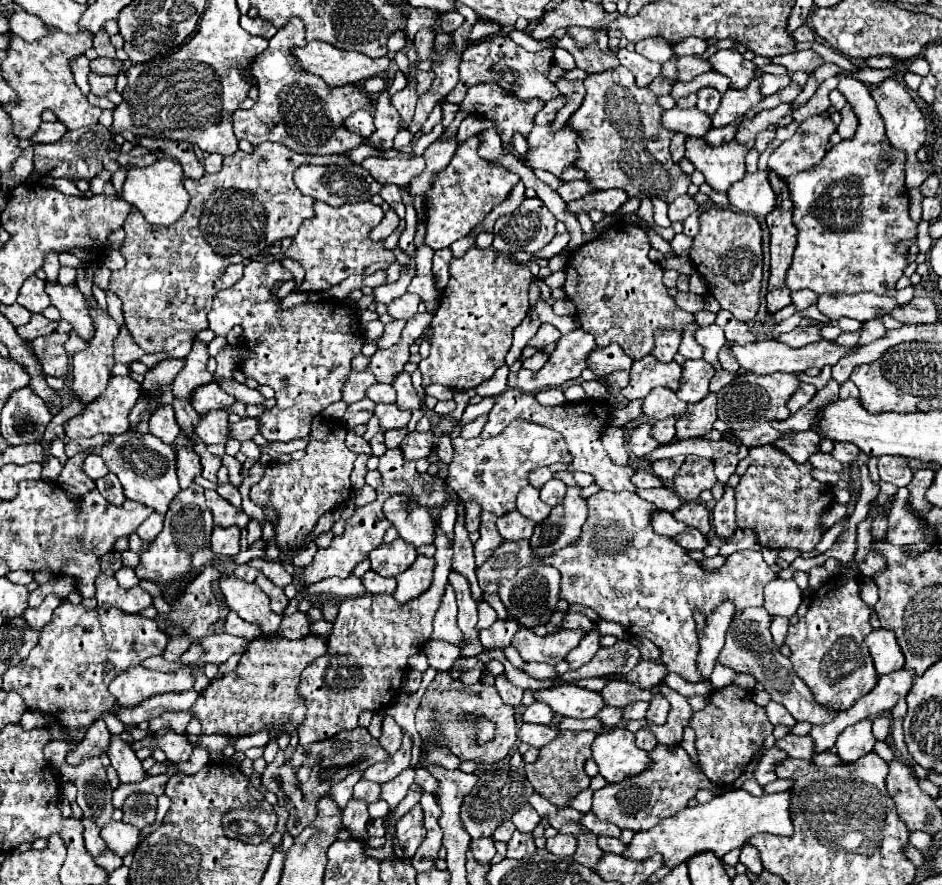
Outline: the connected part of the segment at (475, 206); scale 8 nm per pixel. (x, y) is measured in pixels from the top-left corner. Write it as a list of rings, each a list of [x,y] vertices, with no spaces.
[[[473,135],[467,141],[459,143],[451,163],[437,173],[429,193],[425,193],[425,219],[427,219],[427,235],[425,243],[431,249],[449,247],[453,241],[471,233],[475,225],[479,225],[487,213],[503,203],[517,183],[517,175],[513,175],[505,167],[497,167],[477,155],[479,137]]]

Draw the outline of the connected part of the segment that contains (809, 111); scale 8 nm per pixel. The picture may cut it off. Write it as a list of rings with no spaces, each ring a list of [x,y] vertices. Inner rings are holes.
[[[829,77],[829,79],[825,79],[821,85],[819,85],[819,89],[815,91],[815,95],[805,103],[805,105],[801,105],[799,109],[795,109],[793,111],[793,119],[797,121],[797,123],[801,123],[801,121],[805,121],[807,117],[811,117],[811,115],[821,115],[821,113],[825,113],[827,109],[829,109],[829,93],[833,91],[837,87],[837,77]]]

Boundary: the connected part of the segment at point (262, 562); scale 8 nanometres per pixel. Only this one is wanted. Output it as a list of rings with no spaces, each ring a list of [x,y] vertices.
[[[253,559],[251,567],[257,567],[263,571],[263,575],[267,579],[271,579],[277,587],[285,587],[293,581],[293,577],[283,569],[283,565],[279,561],[267,561],[267,559]]]

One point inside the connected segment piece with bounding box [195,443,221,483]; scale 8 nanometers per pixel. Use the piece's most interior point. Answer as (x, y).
(210, 463)

